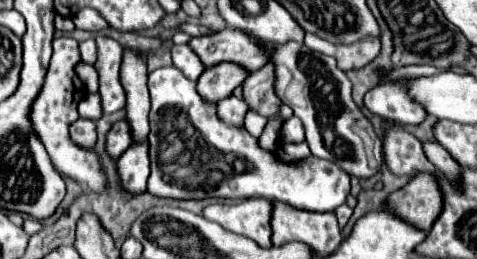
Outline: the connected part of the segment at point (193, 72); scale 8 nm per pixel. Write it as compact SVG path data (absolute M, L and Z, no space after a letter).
M179 44L179 46L173 46L173 64L187 76L191 78L193 82L199 80L199 76L203 74L205 66L203 62L199 60L199 56L187 46L187 44Z

